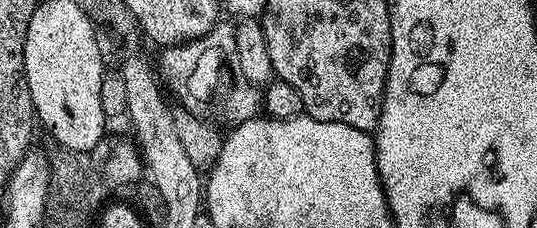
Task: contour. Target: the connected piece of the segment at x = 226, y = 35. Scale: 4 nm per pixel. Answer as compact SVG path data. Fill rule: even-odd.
M225 20L218 21L211 32L207 32L202 38L182 42L180 46L166 46L160 53L160 77L167 90L169 85L168 93L173 93L181 101L178 103L190 114L217 124L236 124L258 117L263 106L262 91L252 86L240 72L235 73L235 29L232 25L228 26Z

